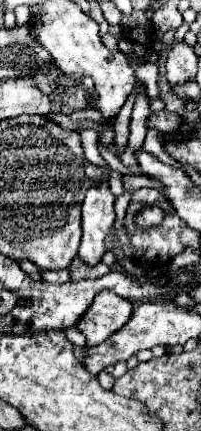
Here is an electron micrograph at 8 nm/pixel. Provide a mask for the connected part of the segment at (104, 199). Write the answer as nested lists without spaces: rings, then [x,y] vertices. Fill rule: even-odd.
[[[107,183],[93,185],[83,201],[83,237],[79,247],[79,259],[87,267],[95,267],[101,263],[103,255],[107,253],[105,237],[111,233],[115,223],[113,211],[115,195],[109,191]]]

